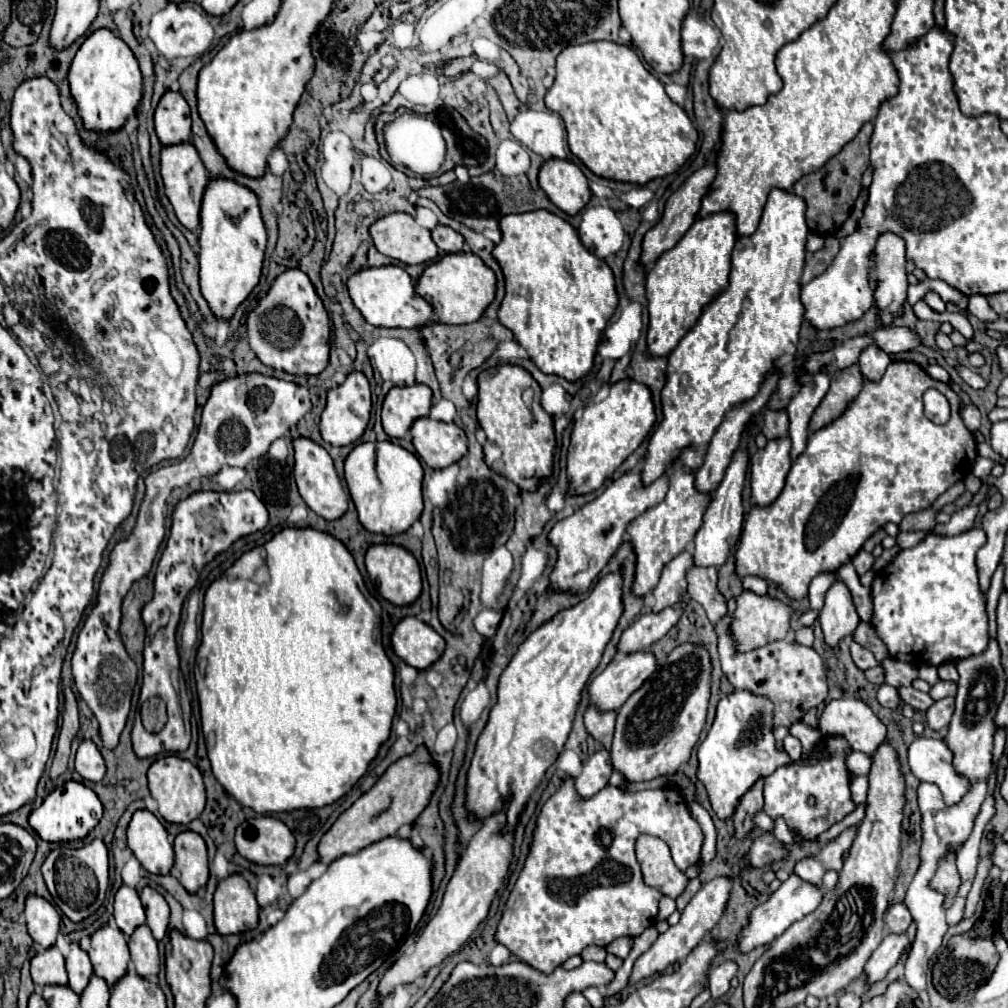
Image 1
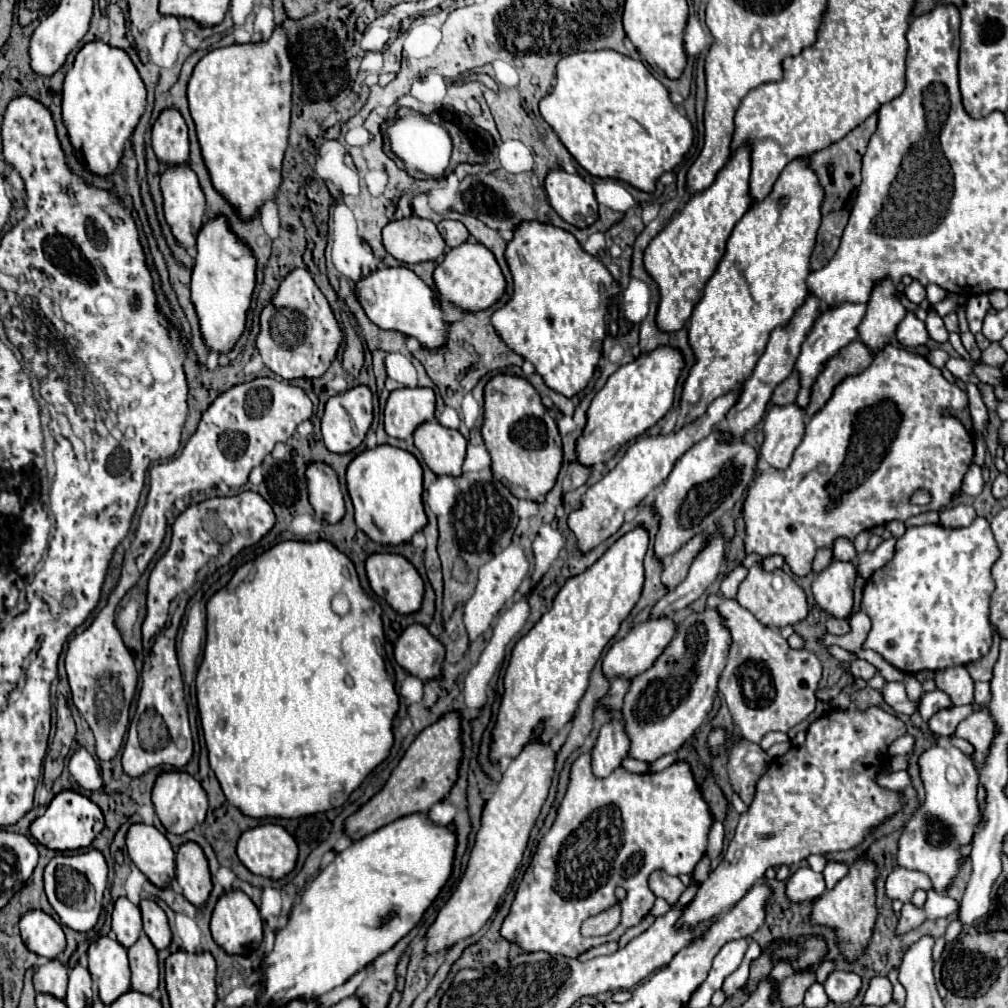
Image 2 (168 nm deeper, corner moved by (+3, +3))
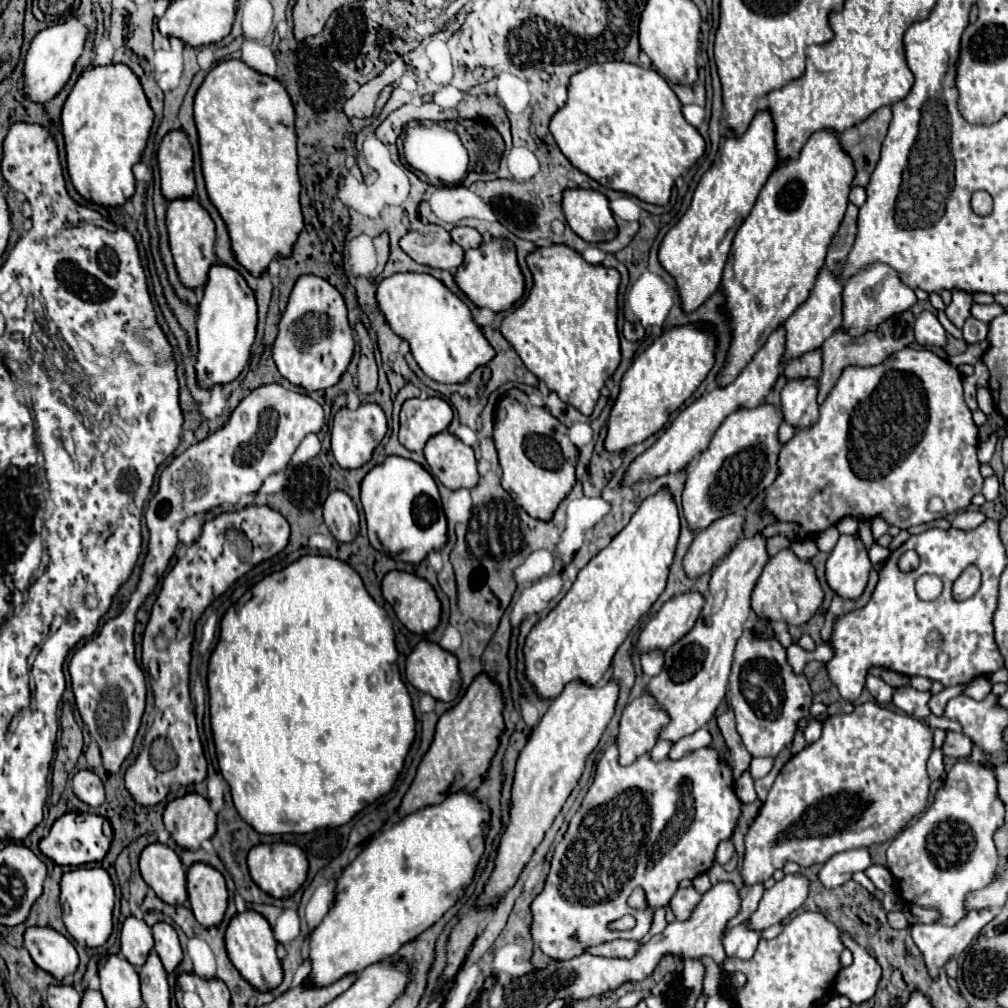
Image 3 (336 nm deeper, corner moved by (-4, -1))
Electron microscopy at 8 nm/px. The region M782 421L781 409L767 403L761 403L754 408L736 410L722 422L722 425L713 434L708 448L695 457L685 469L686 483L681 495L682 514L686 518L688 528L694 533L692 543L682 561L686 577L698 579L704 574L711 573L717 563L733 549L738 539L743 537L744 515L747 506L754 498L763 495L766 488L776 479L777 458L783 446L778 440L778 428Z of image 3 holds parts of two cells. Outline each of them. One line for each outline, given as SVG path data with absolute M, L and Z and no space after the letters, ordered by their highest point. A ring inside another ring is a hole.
M761 403L758 407L736 410L730 414L716 433L713 434L708 448L693 459L685 469L686 483L682 490L682 514L686 518L688 528L692 533L705 530L712 522L728 516L728 514L745 515L750 502L765 493L777 475L777 458L782 444L778 440L778 428L783 421L781 409L770 404Z
M728 514L712 522L705 530L695 533L682 561L686 577L698 579L711 573L738 539L743 537L744 520L743 515Z

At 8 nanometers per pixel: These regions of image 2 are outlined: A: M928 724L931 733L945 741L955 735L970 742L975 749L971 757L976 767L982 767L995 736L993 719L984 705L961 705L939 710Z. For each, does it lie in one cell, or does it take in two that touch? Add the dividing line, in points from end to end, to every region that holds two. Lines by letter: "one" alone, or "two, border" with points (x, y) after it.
A: two, border (984, 709), (973, 711), (967, 715), (956, 726), (955, 734)

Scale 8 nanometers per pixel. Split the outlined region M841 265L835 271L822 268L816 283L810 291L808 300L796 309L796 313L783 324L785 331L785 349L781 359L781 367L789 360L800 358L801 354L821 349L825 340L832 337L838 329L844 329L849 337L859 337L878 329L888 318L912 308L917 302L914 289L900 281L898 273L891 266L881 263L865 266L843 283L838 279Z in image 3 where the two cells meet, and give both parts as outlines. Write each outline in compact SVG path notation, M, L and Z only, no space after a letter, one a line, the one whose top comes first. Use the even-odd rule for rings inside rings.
M881 263L865 266L843 283L841 291L841 329L849 337L859 337L878 329L888 318L912 308L917 302L914 289L900 281L898 273L891 266Z
M841 265L836 267L835 271L828 271L822 268L818 274L816 283L810 291L808 300L796 309L796 313L783 324L785 331L785 349L781 359L781 367L785 367L789 360L800 358L801 354L813 352L821 349L825 340L832 337L836 330L841 329L841 291L843 291L843 282L838 279Z

